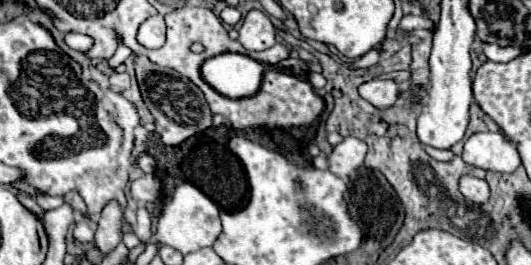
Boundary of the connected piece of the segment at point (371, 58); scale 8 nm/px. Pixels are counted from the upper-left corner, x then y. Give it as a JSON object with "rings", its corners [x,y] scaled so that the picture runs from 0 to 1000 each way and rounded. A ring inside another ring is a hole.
{"rings":[[[702,185],[689,200],[684,215],[678,215],[674,226],[665,230],[657,245],[657,260],[670,264],[678,257],[693,257],[701,245],[706,245],[714,230],[714,200]]]}

